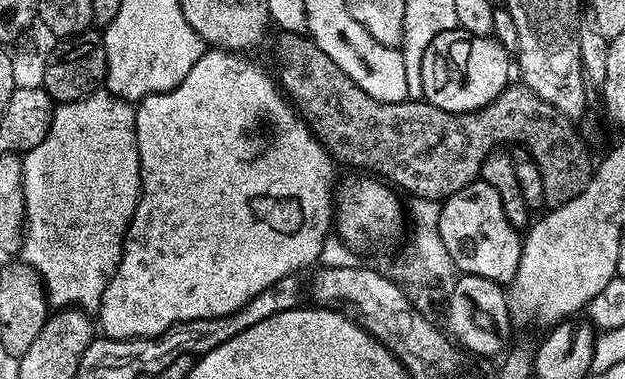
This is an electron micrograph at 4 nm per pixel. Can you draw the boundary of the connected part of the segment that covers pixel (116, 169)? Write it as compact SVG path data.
M101 88L95 94L86 96L82 100L61 102L53 109L50 120L50 132L46 132L46 140L38 144L38 148L28 151L22 158L22 188L24 189L24 237L18 251L19 257L30 268L40 273L40 281L44 284L44 292L49 307L79 308L85 312L96 312L100 309L102 292L106 292L106 284L114 276L116 266L124 251L124 237L128 235L128 225L140 202L140 157L138 156L138 136L136 135L136 106L133 103L109 94Z

